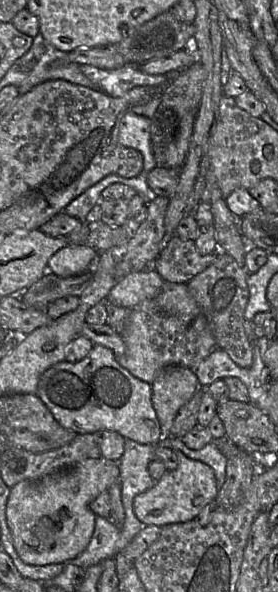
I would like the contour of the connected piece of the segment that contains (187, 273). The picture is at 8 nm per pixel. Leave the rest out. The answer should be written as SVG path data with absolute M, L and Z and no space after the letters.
M174 235L168 237L151 268L163 281L187 284L210 266L217 256L218 252L201 256L193 240Z

